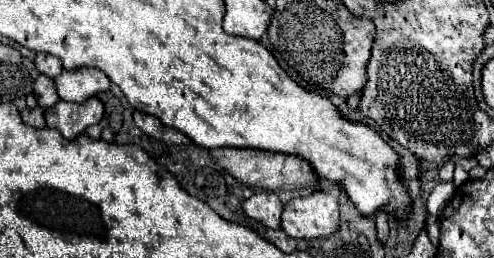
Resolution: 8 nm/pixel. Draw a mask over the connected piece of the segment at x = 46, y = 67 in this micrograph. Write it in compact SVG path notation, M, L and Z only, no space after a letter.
M37 54L35 56L35 68L49 78L55 78L63 70L61 60L57 56L51 56L51 54Z

